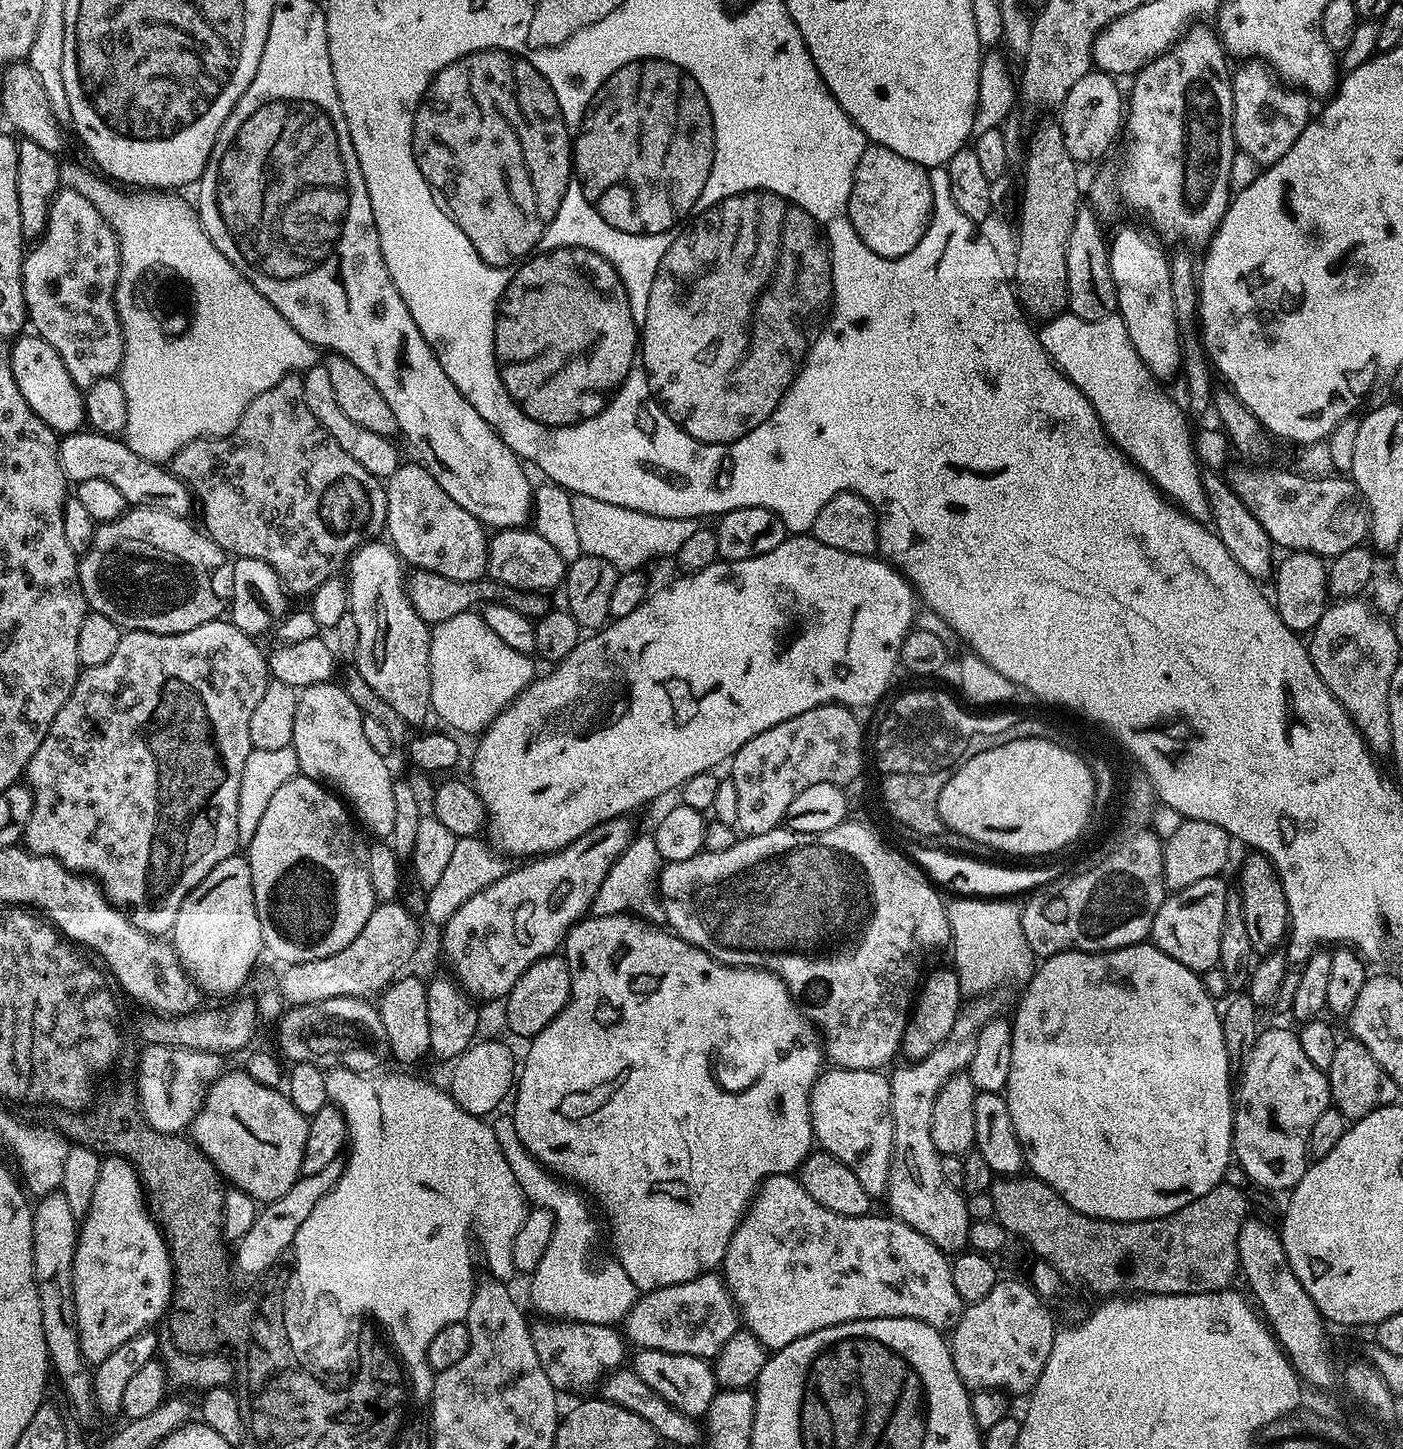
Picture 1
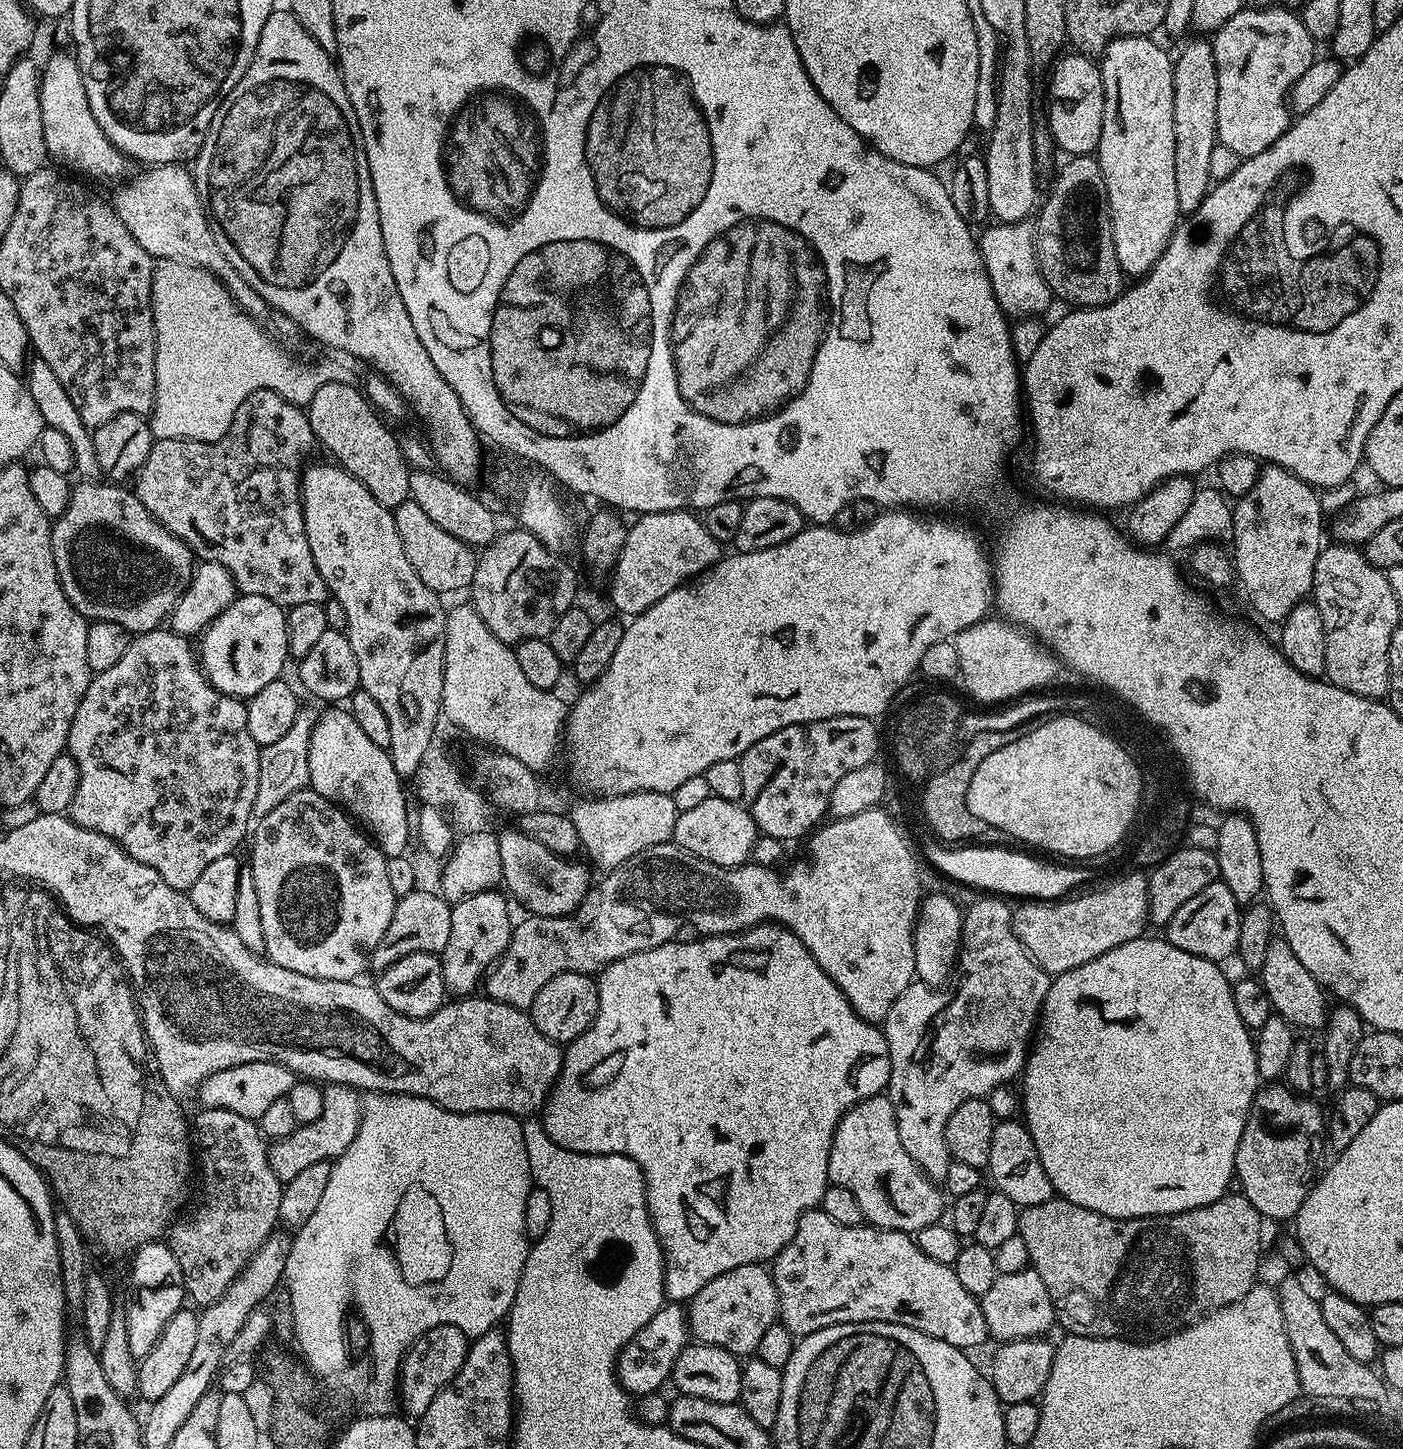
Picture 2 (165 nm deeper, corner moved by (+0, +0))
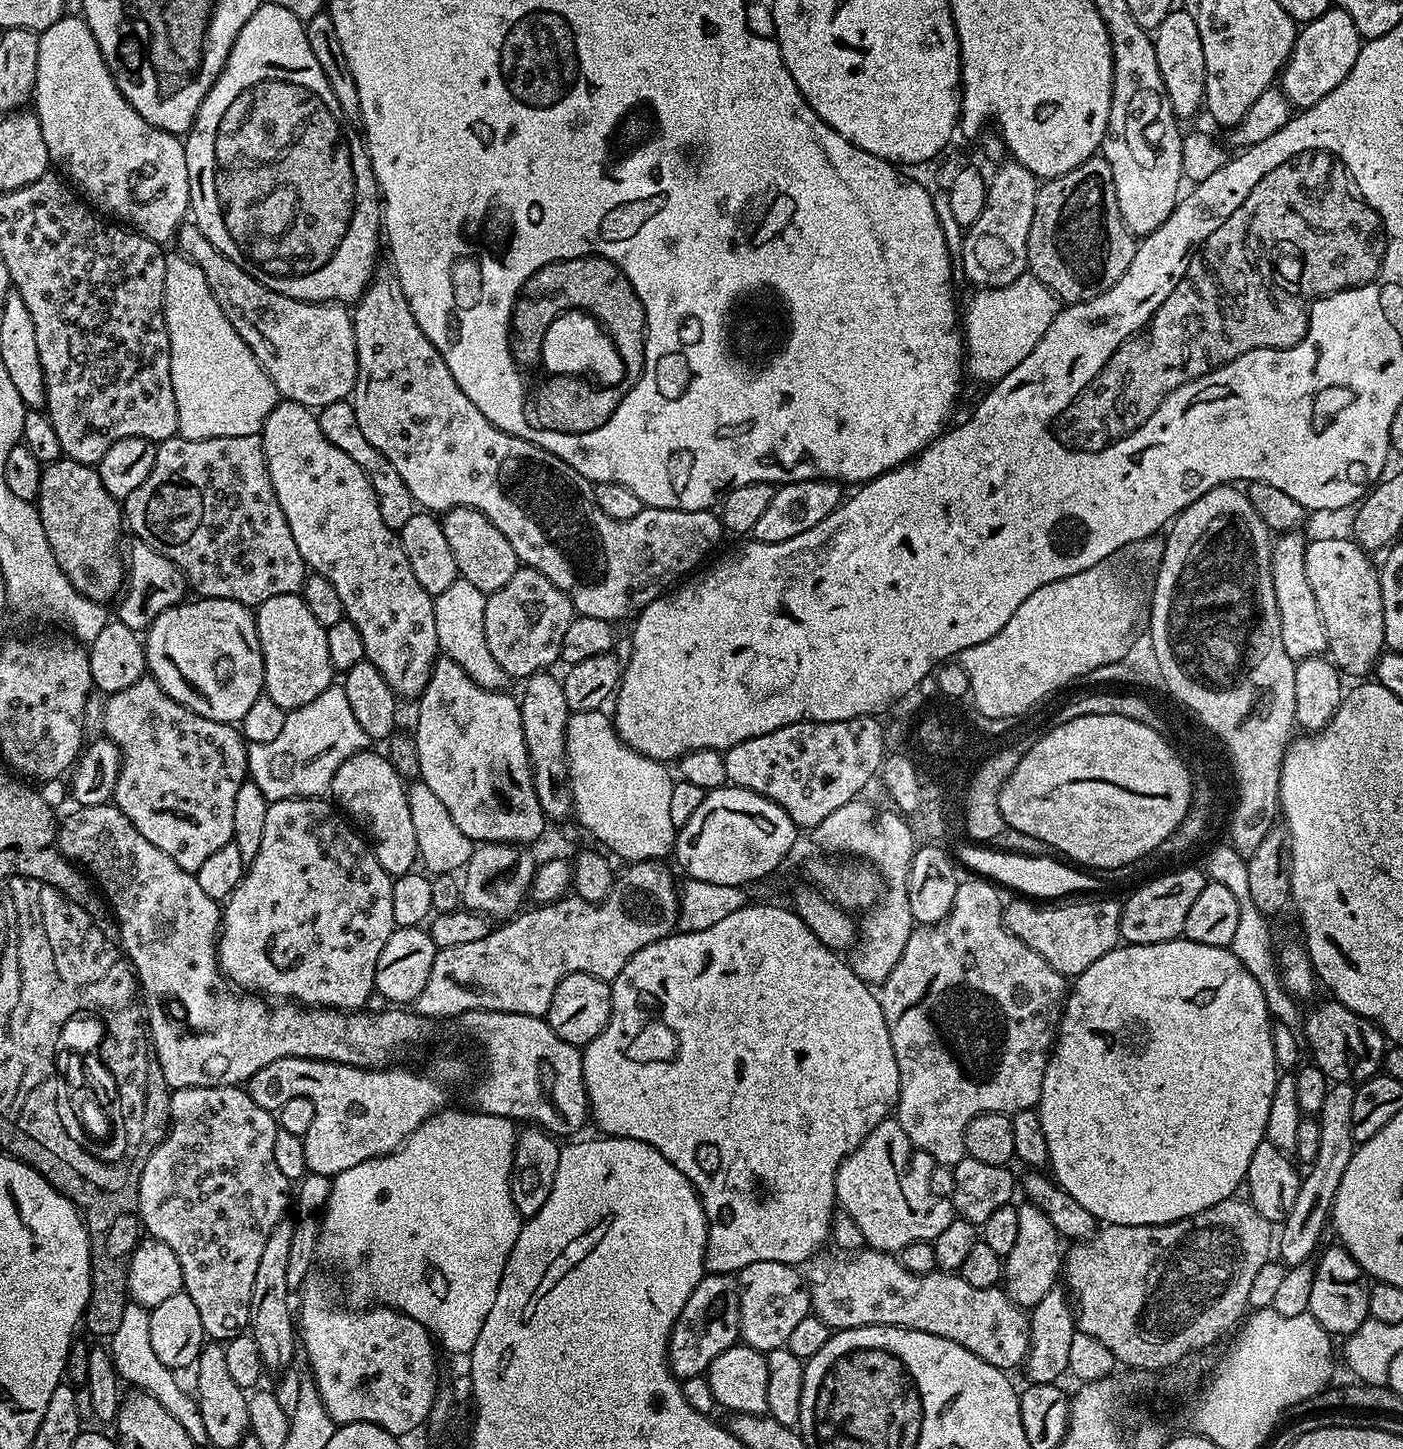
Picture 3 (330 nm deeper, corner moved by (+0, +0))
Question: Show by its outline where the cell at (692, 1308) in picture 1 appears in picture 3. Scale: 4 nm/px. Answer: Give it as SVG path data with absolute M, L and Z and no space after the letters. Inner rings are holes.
M750 1262L738 1274L740 1293L740 1340L754 1350L767 1354L787 1345L790 1334L810 1315L810 1292L791 1264Z

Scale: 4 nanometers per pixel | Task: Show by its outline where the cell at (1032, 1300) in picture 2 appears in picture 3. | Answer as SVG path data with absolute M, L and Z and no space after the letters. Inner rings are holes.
M1027 1202L1021 1204L1018 1208L1018 1239L1014 1241L1010 1254L1002 1260L1002 1287L1021 1309L1031 1310L1046 1298L1051 1288L1057 1287L1062 1272L1062 1237L1038 1206Z

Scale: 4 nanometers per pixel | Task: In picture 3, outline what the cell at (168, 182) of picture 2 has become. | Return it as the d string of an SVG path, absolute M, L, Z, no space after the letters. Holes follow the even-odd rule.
M195 222L181 224L174 240L180 243L179 251L206 274L206 282L218 306L222 306L222 314L226 314L230 326L250 346L283 399L319 410L351 397L360 367L352 312L345 305L308 304L262 286L262 282L218 251Z

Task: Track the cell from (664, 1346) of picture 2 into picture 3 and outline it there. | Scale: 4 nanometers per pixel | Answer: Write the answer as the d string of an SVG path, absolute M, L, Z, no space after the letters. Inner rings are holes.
M705 1274L698 1286L694 1286L694 1294L690 1294L686 1306L682 1306L682 1314L678 1314L668 1339L668 1364L677 1380L705 1375L710 1362L740 1340L740 1293L737 1288L737 1281L728 1274Z

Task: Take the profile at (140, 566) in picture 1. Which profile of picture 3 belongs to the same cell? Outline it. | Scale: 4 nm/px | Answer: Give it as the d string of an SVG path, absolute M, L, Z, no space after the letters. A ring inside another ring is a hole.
M67 458L45 464L40 495L34 503L40 510L42 530L46 530L50 550L54 550L54 558L58 566L62 566L62 574L70 578L76 591L102 605L107 605L108 600L115 601L126 584L126 565L122 559L122 539L120 540L122 504L109 494L106 486L102 486L99 471L91 464L74 462Z

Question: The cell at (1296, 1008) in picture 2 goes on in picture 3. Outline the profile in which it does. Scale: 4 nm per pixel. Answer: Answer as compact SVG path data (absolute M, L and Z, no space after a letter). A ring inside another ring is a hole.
M1328 998L1325 1004L1312 1008L1302 1020L1302 1036L1308 1039L1312 1051L1311 1063L1324 1071L1332 1082L1359 1082L1369 1080L1381 1071L1386 1051L1386 1037L1371 1020L1354 1014L1336 999Z

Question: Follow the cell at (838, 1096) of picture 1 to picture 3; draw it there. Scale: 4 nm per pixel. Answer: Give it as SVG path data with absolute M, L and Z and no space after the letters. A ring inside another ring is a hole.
M894 1118L884 1120L843 1160L836 1171L836 1203L858 1222L862 1238L869 1249L898 1254L912 1242L936 1240L954 1219L954 1209L947 1195L939 1196L932 1189L934 1161L925 1152L914 1151L910 1138Z

